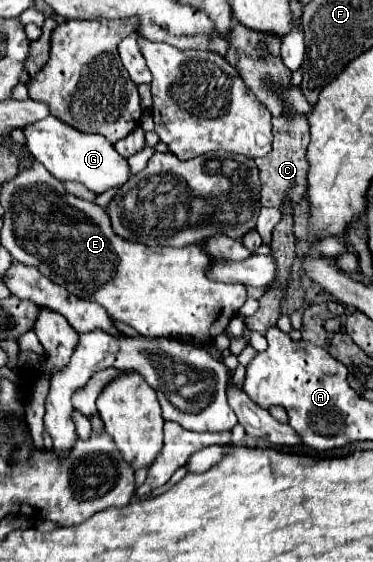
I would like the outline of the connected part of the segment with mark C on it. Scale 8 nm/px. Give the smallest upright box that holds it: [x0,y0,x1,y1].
[224,23,314,209]

